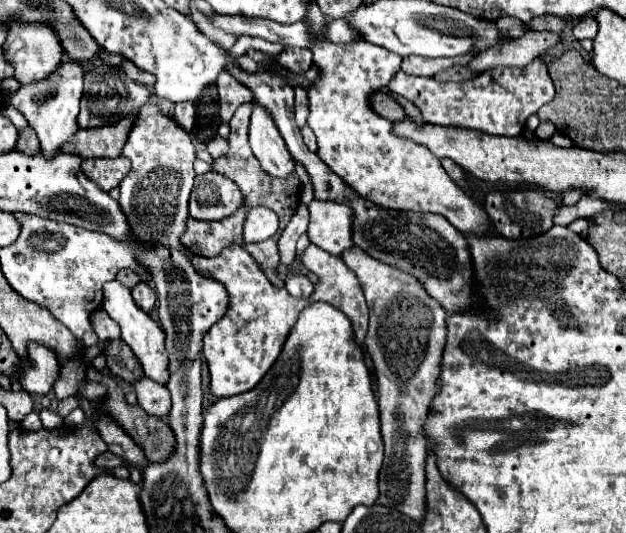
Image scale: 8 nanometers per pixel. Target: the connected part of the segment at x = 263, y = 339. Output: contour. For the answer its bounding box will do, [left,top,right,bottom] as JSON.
[193,245,313,397]

